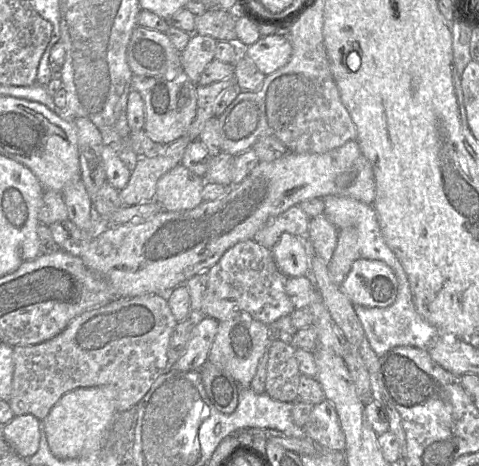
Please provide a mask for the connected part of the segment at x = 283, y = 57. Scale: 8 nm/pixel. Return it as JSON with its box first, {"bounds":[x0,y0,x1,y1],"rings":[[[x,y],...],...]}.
{"bounds":[242,34,292,75],"rings":[[[277,34],[261,36],[255,43],[242,48],[245,56],[251,59],[264,75],[283,67],[292,54],[288,37]]]}

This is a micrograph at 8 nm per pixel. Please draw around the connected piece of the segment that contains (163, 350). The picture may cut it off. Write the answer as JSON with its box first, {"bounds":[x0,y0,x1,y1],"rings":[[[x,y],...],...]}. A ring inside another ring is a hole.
{"bounds":[8,294,177,421],"rings":[[[166,294],[119,298],[88,310],[72,319],[55,337],[29,346],[14,346],[12,391],[8,401],[15,416],[31,414],[42,421],[57,401],[67,392],[81,387],[113,385],[117,389],[116,410],[135,406],[163,373],[170,338],[177,321],[168,306]]]}

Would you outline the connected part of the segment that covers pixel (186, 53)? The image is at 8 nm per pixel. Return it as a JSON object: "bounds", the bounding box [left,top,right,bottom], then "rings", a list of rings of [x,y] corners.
{"bounds":[180,33,217,84],"rings":[[[193,33],[180,53],[183,71],[197,84],[206,66],[214,59],[217,40],[208,35]]]}

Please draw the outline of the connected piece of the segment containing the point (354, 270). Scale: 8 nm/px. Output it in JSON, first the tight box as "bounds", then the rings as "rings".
{"bounds":[340,258,398,308],"rings":[[[362,258],[352,263],[340,287],[353,305],[366,308],[388,307],[398,292],[397,278],[386,263]]]}

